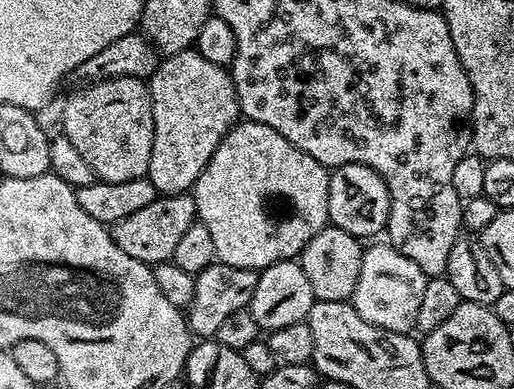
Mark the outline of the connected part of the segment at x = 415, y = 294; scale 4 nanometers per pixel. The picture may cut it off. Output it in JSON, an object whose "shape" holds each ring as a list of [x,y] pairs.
{"shape":[[[378,243],[368,246],[362,253],[360,274],[350,300],[362,320],[387,331],[411,333],[424,304],[428,277],[418,264],[394,249],[391,243]]]}

